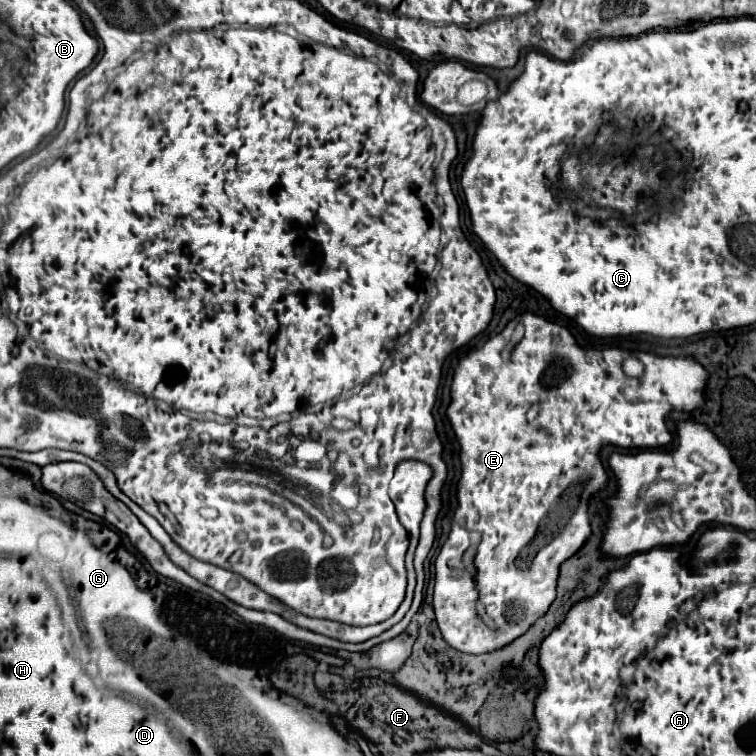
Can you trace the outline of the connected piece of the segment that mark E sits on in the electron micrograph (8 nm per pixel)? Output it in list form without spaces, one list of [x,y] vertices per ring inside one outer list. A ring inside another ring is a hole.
[[[523,313],[511,319],[501,333],[491,337],[483,347],[469,351],[461,357],[453,381],[451,381],[451,403],[445,411],[453,433],[459,441],[459,459],[461,459],[461,479],[457,485],[457,509],[451,519],[451,533],[443,543],[437,559],[435,559],[435,593],[433,593],[433,609],[435,619],[441,629],[443,639],[457,651],[463,653],[489,653],[495,649],[505,647],[519,635],[523,635],[537,617],[541,617],[547,607],[556,598],[557,577],[559,567],[563,561],[573,557],[591,535],[591,497],[599,493],[607,483],[607,471],[601,461],[601,449],[605,445],[623,447],[623,449],[651,449],[651,447],[665,447],[673,441],[669,431],[669,415],[673,411],[691,413],[705,405],[705,385],[707,385],[707,369],[695,361],[695,357],[661,357],[649,351],[627,351],[619,347],[609,349],[583,349],[571,331],[563,325],[551,323],[535,313]],[[517,325],[523,327],[523,337],[519,343],[513,343],[513,333]],[[627,355],[635,355],[643,361],[645,373],[639,379],[631,379],[621,371],[621,363]]]

